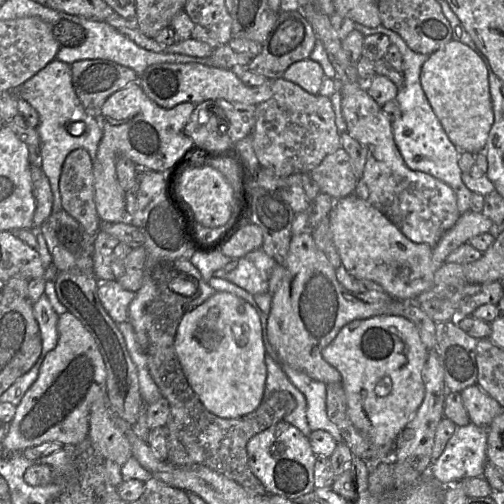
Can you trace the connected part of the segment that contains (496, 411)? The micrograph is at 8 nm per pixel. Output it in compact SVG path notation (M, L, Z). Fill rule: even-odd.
M477 384L467 387L460 393L470 423L478 427L488 428L492 421L503 411L499 403Z

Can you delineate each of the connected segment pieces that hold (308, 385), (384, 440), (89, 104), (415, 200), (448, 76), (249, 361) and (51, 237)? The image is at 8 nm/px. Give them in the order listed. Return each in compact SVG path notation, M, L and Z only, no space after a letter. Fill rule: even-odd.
M284 364L280 365L292 384L304 395L307 402L306 417L312 431L324 430L334 440L344 442L339 429L328 419L326 412L327 385L310 378L305 373Z
M380 315L355 320L345 325L322 351L323 359L342 377L347 400L347 415L353 426L379 449L379 458L392 461L395 443L405 426L420 407L424 394L423 368L428 350L411 321L396 315Z
M106 59L78 60L71 64L71 69L76 95L101 126L102 106L107 98L140 78L133 69Z
M338 81L338 84L347 132L365 148L367 153L365 169L355 189L356 196L382 212L412 242L436 246L443 235L457 223L461 215L454 191L441 180L407 167L394 141L392 122L387 118L382 107L370 96L364 83Z
M451 39L424 62L420 82L449 140L461 152L481 153L494 122L494 113L488 74L480 57L466 44Z
M216 291L183 315L174 347L188 383L212 414L225 419L239 418L262 403L267 378L262 327L255 309L244 299Z
M61 209L51 213L40 230L58 271L76 268L86 275L94 275L94 238L89 237L68 212Z

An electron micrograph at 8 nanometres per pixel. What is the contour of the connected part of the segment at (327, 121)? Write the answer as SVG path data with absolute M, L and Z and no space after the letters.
M284 78L271 82L273 96L256 106L256 123L252 145L261 167L271 169L281 177L297 173L311 173L322 160L342 147L341 133L338 131L331 99L321 94L311 94L299 85Z

